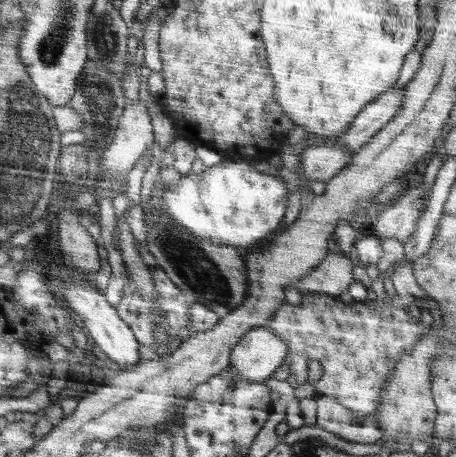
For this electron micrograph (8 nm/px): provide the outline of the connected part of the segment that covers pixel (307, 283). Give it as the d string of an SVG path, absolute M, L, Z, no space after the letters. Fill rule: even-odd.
M333 249L313 272L296 284L296 288L300 294L322 292L338 297L356 281L352 275L352 269L356 264L354 258L348 259L343 253Z

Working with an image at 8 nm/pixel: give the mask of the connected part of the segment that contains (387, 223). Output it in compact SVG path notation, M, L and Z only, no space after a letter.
M414 184L412 189L406 189L406 194L400 195L398 200L386 210L382 211L379 217L374 221L374 235L382 240L395 238L404 244L410 236L414 235L421 213L425 210L424 184Z

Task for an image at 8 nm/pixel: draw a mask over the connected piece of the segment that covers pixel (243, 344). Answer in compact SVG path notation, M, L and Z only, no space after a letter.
M268 326L250 329L234 349L233 362L228 368L235 376L234 386L238 379L260 382L272 377L285 362L287 352L286 343Z

